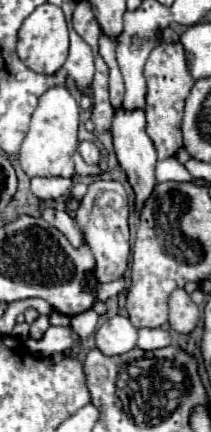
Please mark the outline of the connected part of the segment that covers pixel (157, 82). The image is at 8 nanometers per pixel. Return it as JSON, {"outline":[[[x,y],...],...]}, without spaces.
{"outline":[[[160,42],[152,52],[144,68],[148,94],[146,94],[146,132],[156,146],[158,160],[174,158],[184,148],[182,138],[182,106],[194,86],[194,78],[186,66],[184,50],[180,42]]]}

